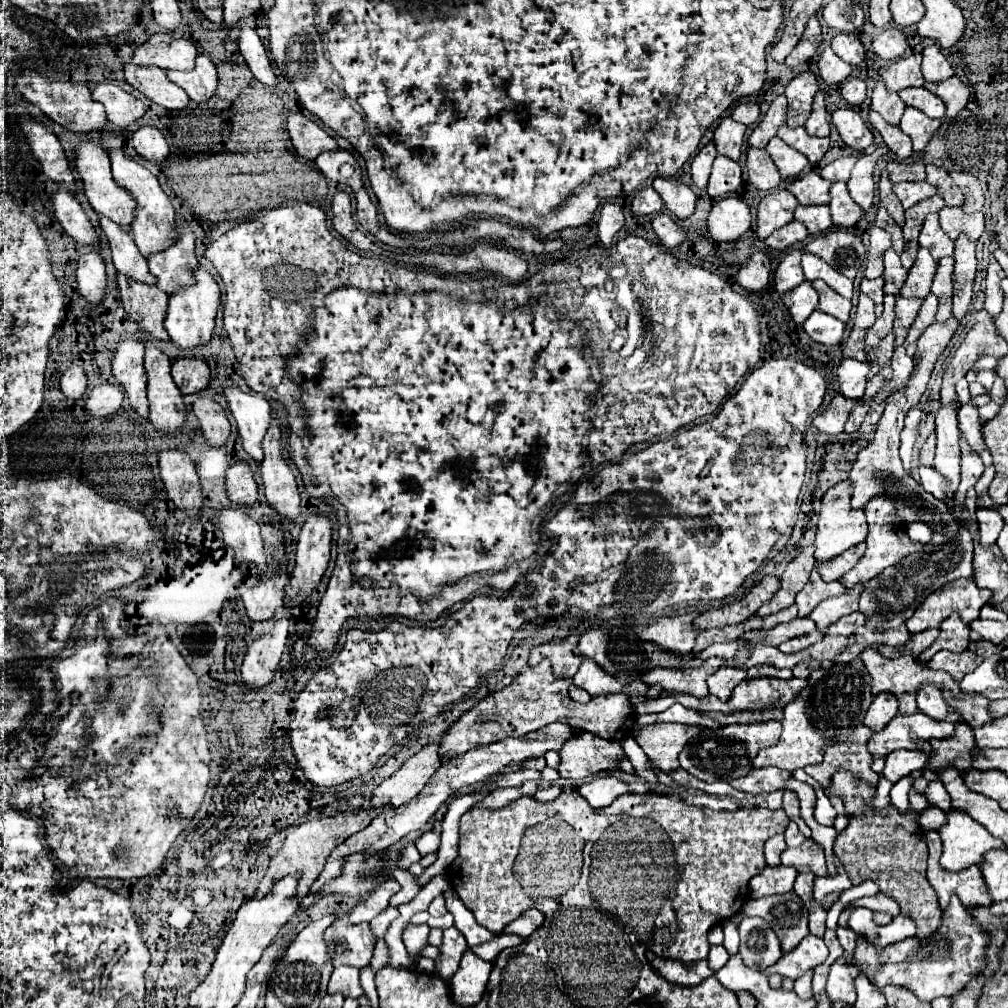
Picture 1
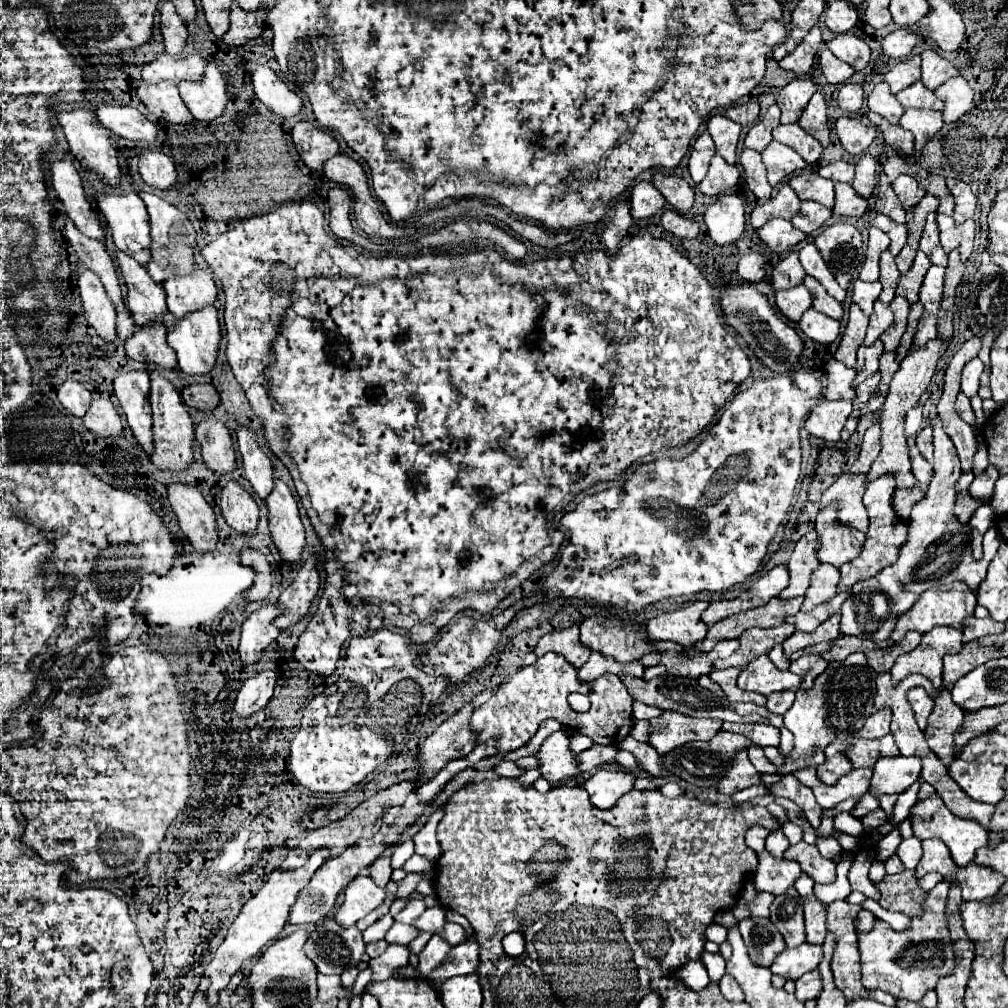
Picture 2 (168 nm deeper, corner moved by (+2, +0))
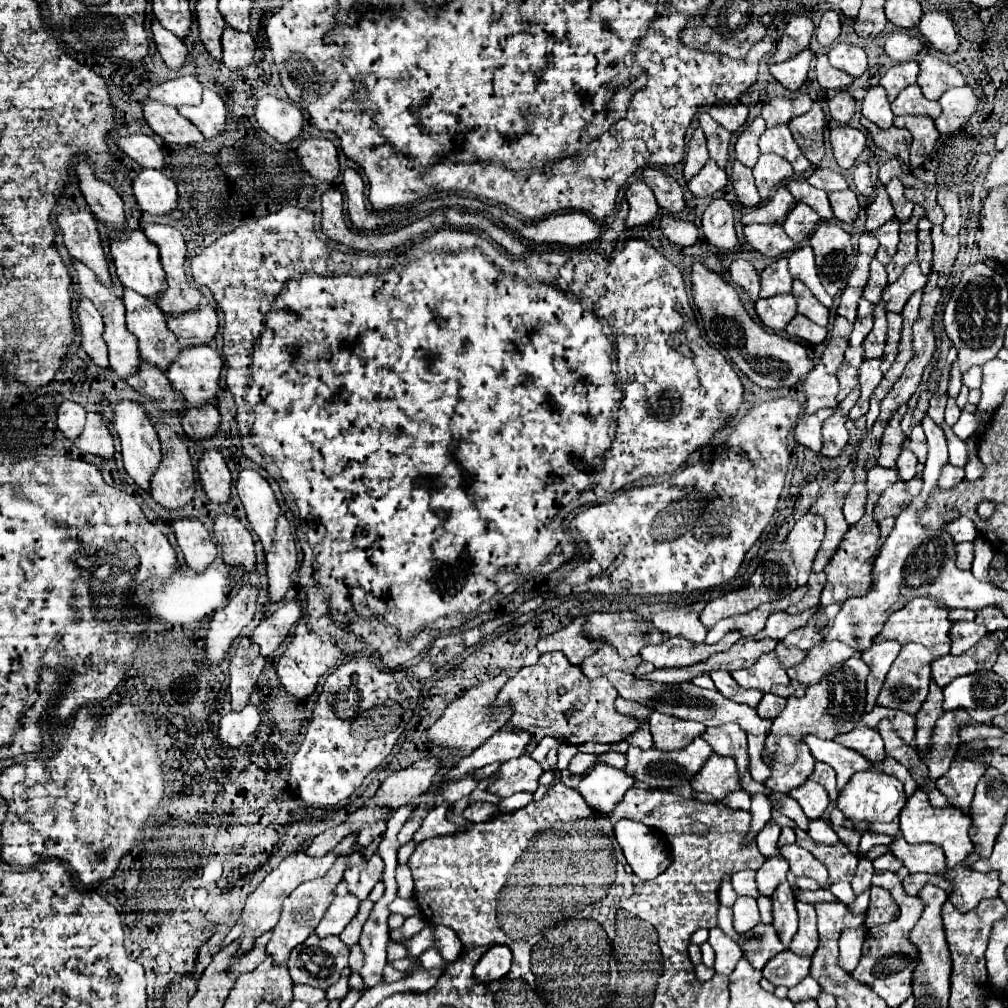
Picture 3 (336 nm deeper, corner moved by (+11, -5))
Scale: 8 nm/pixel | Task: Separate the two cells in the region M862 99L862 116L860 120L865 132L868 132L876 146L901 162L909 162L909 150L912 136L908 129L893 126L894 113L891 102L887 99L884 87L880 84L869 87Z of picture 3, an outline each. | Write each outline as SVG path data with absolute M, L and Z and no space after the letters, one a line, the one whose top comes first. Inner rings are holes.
M880 84L875 87L869 87L868 93L862 99L862 116L875 123L880 129L893 127L894 113L891 111L891 102L887 99L884 87Z
M862 118L860 123L862 127L865 127L865 132L871 135L878 148L891 154L895 158L899 158L903 163L909 162L912 136L908 129L896 126L888 129L880 129L875 123L865 118Z

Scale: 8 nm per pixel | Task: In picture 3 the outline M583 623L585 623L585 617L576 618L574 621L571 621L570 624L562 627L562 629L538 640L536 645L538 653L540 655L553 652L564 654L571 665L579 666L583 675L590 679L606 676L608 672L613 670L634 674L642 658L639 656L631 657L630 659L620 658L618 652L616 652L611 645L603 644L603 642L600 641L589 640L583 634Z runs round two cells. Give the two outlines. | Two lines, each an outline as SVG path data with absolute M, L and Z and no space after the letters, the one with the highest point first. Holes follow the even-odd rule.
M585 617L576 618L562 629L538 640L538 653L559 652L566 656L571 665L580 666L584 658L603 646L603 642L591 641L583 634L583 623Z
M603 644L602 648L584 658L579 669L581 669L585 677L590 679L606 676L608 672L613 670L634 674L641 661L642 658L639 656L631 657L630 659L620 658L614 647Z

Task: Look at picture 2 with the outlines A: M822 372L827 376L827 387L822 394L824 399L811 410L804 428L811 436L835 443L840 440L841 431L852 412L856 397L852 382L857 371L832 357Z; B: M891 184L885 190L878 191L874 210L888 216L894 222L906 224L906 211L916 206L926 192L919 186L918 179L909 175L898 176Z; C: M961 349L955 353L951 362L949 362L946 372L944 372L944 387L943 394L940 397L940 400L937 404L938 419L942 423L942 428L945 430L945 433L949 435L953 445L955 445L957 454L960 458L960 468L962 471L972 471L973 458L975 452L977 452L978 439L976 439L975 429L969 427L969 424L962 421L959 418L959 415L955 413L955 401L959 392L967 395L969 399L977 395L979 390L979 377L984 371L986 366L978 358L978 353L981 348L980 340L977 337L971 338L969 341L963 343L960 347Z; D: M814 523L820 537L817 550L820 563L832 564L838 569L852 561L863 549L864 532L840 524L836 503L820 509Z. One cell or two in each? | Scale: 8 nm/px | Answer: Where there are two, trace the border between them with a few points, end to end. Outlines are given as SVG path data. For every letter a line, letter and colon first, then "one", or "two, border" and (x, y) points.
A: two, border (823, 399), (848, 399), (852, 402)
B: two, border (892, 185), (899, 203), (906, 210)
C: two, border (977, 357), (973, 357), (962, 368), (959, 377), (960, 390)
D: one

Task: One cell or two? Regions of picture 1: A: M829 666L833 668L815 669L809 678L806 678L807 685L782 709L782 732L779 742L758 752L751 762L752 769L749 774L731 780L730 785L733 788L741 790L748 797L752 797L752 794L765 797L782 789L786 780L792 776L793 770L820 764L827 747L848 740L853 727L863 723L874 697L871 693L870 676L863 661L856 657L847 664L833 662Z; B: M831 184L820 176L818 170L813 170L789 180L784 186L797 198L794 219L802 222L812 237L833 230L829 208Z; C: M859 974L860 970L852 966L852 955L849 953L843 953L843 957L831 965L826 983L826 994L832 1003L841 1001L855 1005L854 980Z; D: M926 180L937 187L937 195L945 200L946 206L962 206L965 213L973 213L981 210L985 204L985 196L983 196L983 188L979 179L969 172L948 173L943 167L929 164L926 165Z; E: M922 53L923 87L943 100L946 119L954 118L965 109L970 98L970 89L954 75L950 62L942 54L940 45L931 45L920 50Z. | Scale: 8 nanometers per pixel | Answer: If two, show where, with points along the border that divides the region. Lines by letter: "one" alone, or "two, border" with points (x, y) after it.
A: two, border (752, 769), (775, 766), (792, 772)
B: two, border (798, 205), (813, 204), (828, 205)
C: one
D: two, border (950, 173), (949, 175), (964, 196), (962, 205)
E: two, border (954, 75), (941, 81), (925, 81)

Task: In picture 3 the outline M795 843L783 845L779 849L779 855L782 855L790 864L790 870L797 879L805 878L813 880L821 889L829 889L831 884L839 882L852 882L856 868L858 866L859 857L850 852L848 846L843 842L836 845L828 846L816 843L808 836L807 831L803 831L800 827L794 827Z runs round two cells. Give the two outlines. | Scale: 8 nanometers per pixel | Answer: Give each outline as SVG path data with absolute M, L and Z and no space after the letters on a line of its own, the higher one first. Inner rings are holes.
M794 827L793 831L795 833L795 843L810 851L820 863L825 865L831 884L852 882L859 857L850 852L848 846L844 845L843 842L838 842L832 846L821 845L821 843L813 841L808 836L807 831L803 831L800 827Z
M798 844L783 845L779 849L779 855L782 855L790 864L790 870L797 879L805 878L813 880L821 889L829 889L829 873L810 851L803 849Z

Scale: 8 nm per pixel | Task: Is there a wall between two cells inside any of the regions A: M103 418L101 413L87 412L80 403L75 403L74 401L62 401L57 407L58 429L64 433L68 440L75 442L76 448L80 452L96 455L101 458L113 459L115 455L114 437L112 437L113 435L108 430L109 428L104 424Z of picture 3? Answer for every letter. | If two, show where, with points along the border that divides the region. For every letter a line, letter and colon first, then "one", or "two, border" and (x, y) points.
A: two, border (87, 412), (84, 418), (84, 426), (75, 440)

